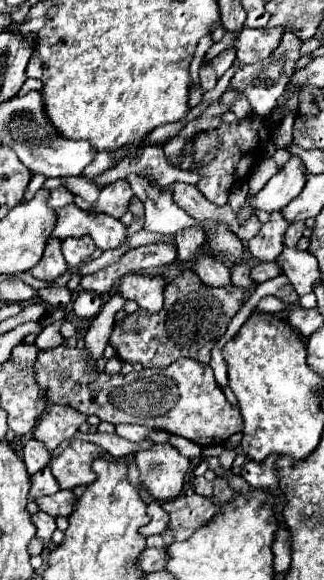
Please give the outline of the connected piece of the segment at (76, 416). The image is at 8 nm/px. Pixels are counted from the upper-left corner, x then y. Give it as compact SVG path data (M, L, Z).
M53 404L39 420L35 428L35 438L45 444L45 448L51 452L55 450L63 440L73 438L73 434L79 430L79 426L87 420L81 412L75 412L75 408Z

